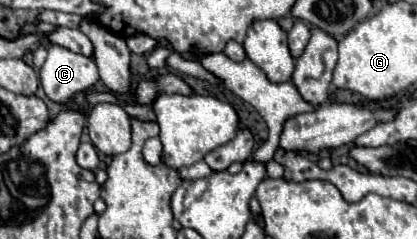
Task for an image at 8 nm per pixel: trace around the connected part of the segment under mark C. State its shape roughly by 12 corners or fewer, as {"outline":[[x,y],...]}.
{"outline":[[51,46],[39,70],[47,98],[67,104],[93,88],[91,58]]}

